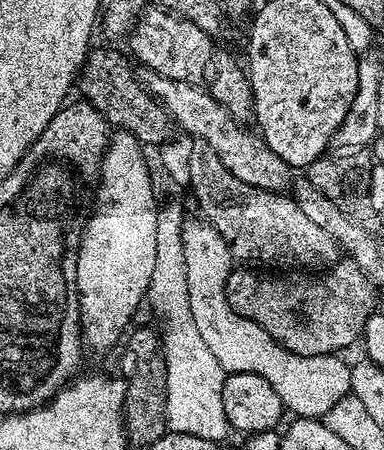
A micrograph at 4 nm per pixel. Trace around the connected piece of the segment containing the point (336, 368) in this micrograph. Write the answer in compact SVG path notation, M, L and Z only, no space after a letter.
M190 219L182 226L184 267L188 267L188 299L192 307L192 319L196 319L196 327L204 343L208 343L208 351L216 355L216 363L220 363L227 374L248 372L266 379L282 400L283 406L289 412L290 409L294 412L295 418L322 419L340 399L351 394L351 366L345 365L341 361L343 358L338 355L296 355L283 345L276 344L264 327L232 311L226 302L226 284L236 262L228 243L215 231L214 226L198 221Z

